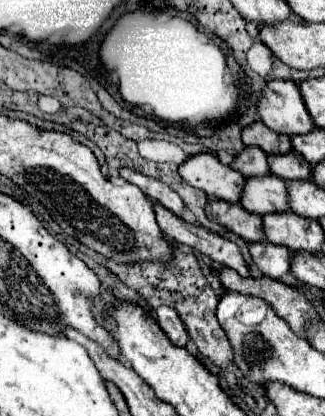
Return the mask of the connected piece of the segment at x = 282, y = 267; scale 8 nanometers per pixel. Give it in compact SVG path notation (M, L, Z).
M258 243L250 245L250 255L254 259L254 265L262 271L262 275L280 281L286 273L290 273L290 251L284 251L282 247L272 247L272 243Z

